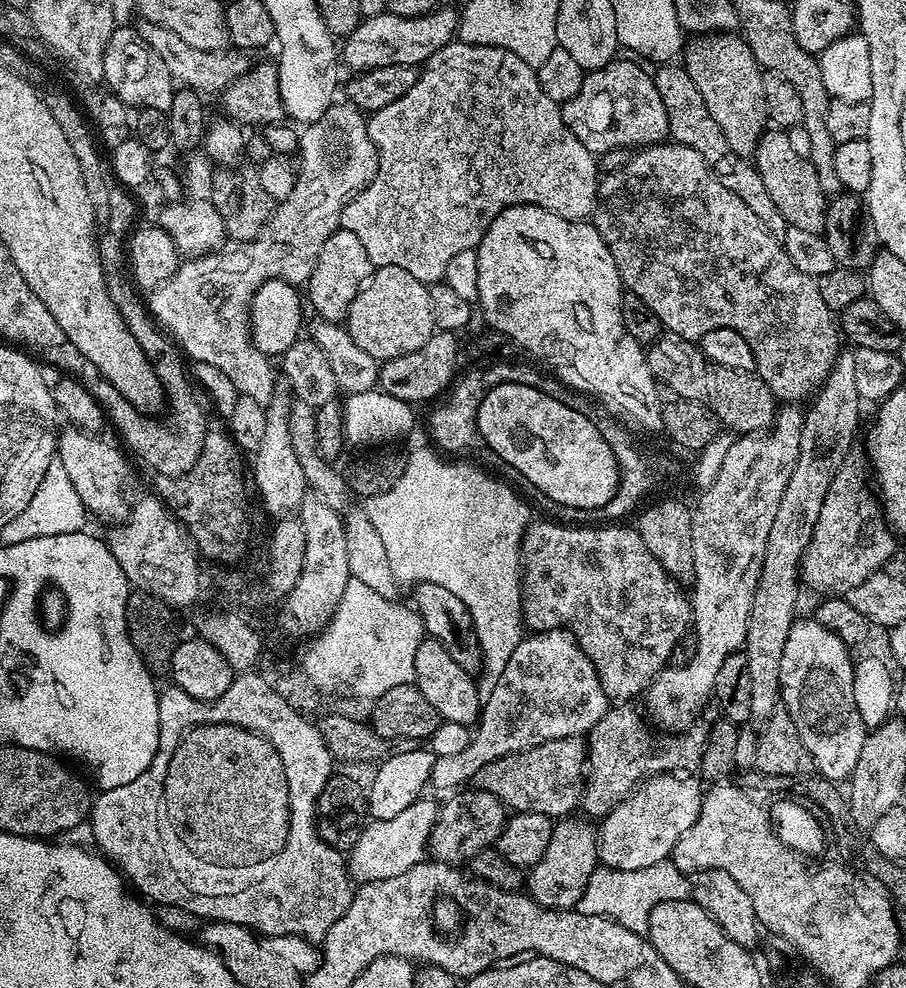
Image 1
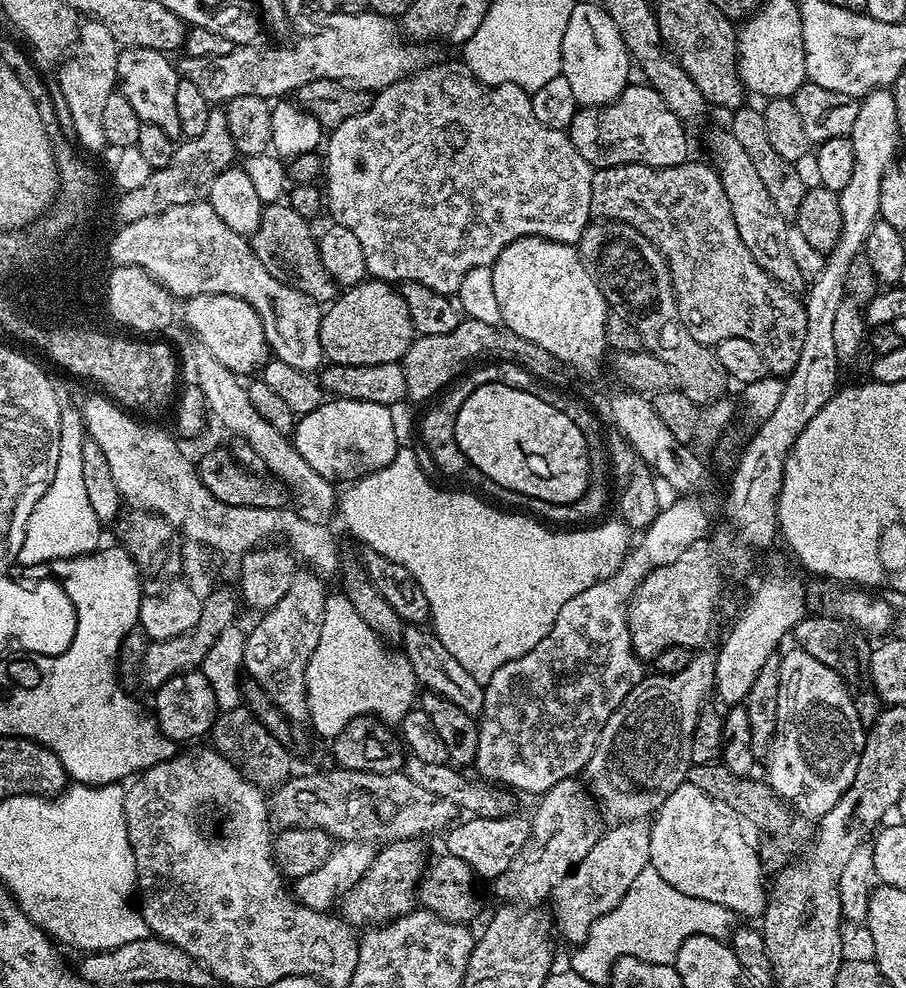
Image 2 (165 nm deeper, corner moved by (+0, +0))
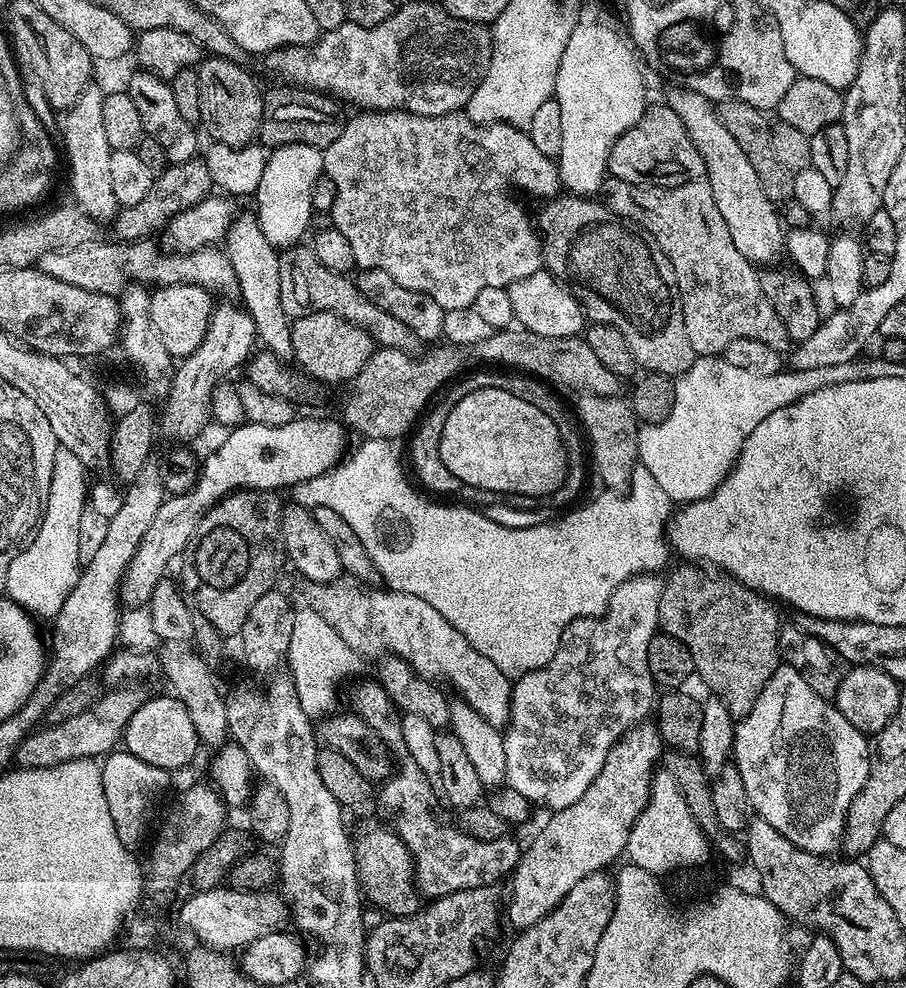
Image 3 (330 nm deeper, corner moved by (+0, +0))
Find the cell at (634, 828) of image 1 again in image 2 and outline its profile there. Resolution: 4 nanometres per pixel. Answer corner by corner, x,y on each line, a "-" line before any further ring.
647,819
621,820
611,827
609,832
608,829
601,831
590,854
578,862
569,876
562,878
550,897
550,911
559,939
561,936
572,944
580,944
591,932
593,935
596,920
602,918
602,914
610,914
618,902
625,900
634,878
649,867
651,823

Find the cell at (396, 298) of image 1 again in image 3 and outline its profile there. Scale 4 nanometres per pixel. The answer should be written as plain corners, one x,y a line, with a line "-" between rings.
315,312
291,321
294,360
309,376
325,386
347,385
366,366
374,351
372,336
333,312

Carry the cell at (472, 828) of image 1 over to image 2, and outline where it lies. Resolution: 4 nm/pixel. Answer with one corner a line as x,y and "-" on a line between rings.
420,838
394,840
385,843
377,851
376,857
370,864
370,870
366,870
366,874
362,874
360,881
344,895
343,900
339,901
338,912
345,924
372,926
377,922
397,920
399,916
413,911
414,893
426,867
424,842

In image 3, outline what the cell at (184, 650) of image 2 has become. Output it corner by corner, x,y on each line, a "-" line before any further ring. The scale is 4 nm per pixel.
118,686
105,691
100,699
94,702
94,706
90,706
90,710
82,710
78,718
50,724
32,732
18,746
15,763
20,768
49,768
71,760
90,760
107,756
123,741
130,718
134,718
134,712
146,699
145,693
140,693
136,688
139,687

